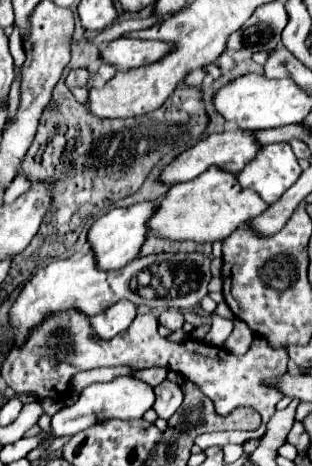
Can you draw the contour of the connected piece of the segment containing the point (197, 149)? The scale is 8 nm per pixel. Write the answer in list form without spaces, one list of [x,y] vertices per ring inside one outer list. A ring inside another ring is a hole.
[[[234,130],[234,132],[210,134],[210,136],[202,138],[200,142],[196,142],[192,148],[178,154],[168,166],[164,166],[160,176],[158,176],[158,182],[166,184],[166,186],[174,186],[178,182],[186,182],[186,180],[196,178],[198,174],[202,174],[210,166],[216,166],[216,168],[220,168],[224,172],[230,172],[230,174],[236,174],[236,172],[240,172],[244,168],[244,162],[248,162],[248,158],[256,156],[256,150],[260,150],[260,146],[254,140],[252,132]]]

